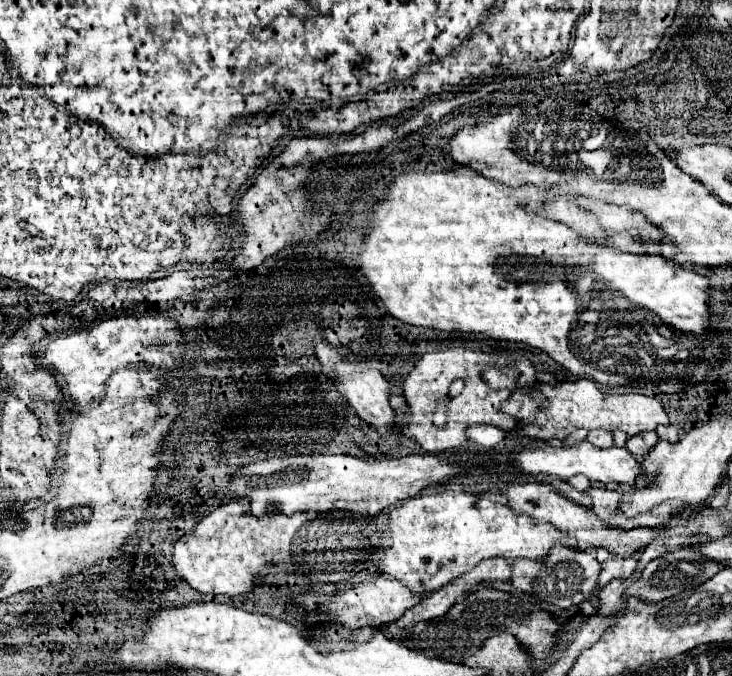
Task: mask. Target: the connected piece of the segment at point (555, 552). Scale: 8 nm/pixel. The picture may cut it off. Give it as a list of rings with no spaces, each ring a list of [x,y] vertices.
[[[555,547],[547,555],[545,561],[531,561],[531,559],[515,559],[513,561],[513,585],[521,589],[523,593],[535,595],[541,601],[547,601],[555,607],[569,609],[573,605],[579,605],[583,601],[589,601],[593,595],[599,593],[597,581],[599,581],[601,565],[599,561],[585,551],[575,551],[567,547]]]

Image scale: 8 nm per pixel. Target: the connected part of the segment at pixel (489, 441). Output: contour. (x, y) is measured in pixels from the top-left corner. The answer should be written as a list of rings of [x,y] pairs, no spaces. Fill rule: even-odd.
[[[477,425],[477,427],[467,429],[469,441],[475,441],[487,449],[493,449],[495,445],[499,445],[505,439],[505,435],[507,435],[505,431],[493,427],[493,425]]]

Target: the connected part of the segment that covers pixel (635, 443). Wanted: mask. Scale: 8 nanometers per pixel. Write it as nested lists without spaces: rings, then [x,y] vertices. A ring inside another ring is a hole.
[[[645,431],[645,433],[639,433],[635,437],[629,437],[627,439],[627,449],[641,461],[643,455],[647,455],[647,451],[651,451],[651,447],[655,447],[655,441],[659,441],[657,433],[655,431]]]

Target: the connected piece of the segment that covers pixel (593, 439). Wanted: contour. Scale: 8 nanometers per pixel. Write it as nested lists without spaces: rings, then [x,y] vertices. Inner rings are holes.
[[[597,429],[597,431],[589,431],[587,435],[587,441],[597,445],[597,447],[613,447],[613,437],[609,431],[603,431],[603,429]]]

